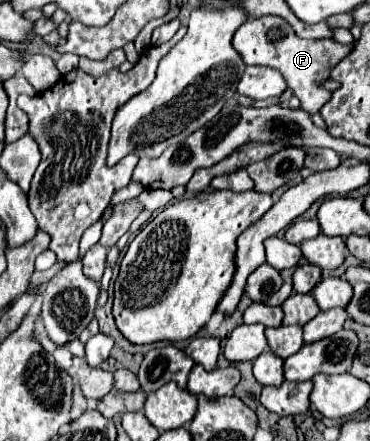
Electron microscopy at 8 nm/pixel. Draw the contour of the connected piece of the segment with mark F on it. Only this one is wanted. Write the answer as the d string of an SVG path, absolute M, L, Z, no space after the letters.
M260 17L250 19L244 23L236 35L234 35L234 49L242 55L246 65L266 65L278 69L292 93L300 99L302 109L308 113L318 113L322 105L330 99L330 91L322 87L324 81L328 81L330 71L336 67L336 63L348 55L352 45L340 45L334 39L300 39L290 23L286 23L282 17Z

